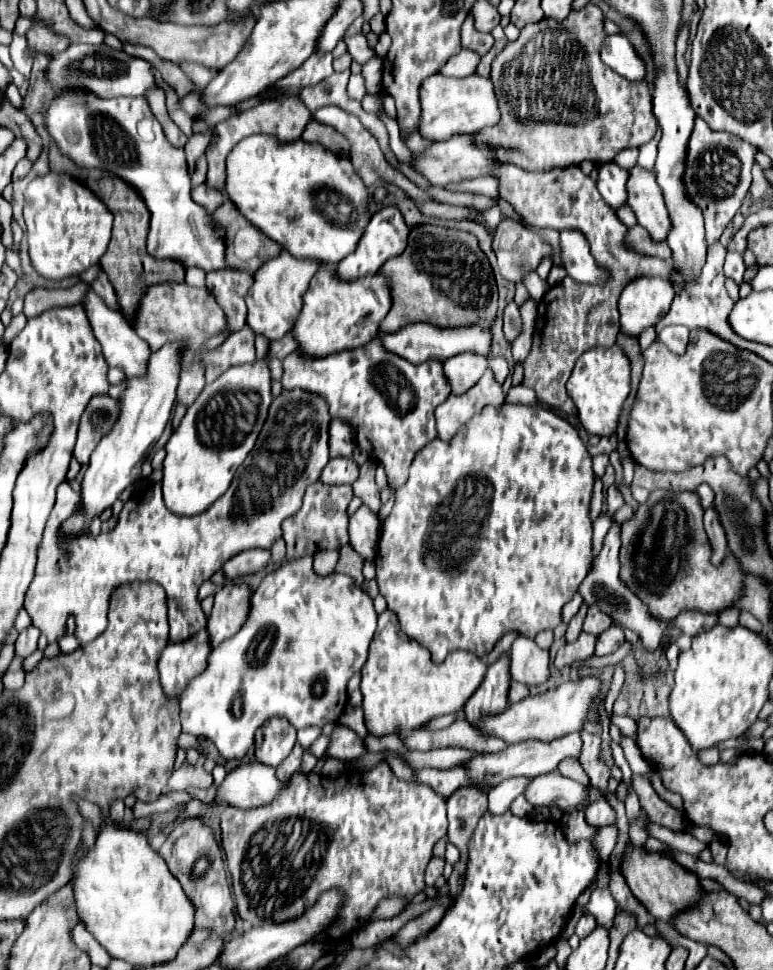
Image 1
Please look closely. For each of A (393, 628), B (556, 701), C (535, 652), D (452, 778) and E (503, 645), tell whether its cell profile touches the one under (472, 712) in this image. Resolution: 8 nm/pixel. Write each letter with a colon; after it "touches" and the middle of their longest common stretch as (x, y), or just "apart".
A: touches (476, 689)
B: touches (498, 713)
C: touches (509, 664)
D: apart
E: touches (497, 659)

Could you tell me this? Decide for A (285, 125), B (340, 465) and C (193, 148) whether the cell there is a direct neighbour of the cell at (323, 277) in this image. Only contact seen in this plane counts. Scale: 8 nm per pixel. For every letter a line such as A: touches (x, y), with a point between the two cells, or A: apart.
A: apart
B: apart
C: apart

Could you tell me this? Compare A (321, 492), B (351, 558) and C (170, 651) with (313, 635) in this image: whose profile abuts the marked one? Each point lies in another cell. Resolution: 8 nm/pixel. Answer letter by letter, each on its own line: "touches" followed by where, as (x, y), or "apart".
A: touches (299, 556)
B: touches (349, 576)
C: touches (197, 674)

